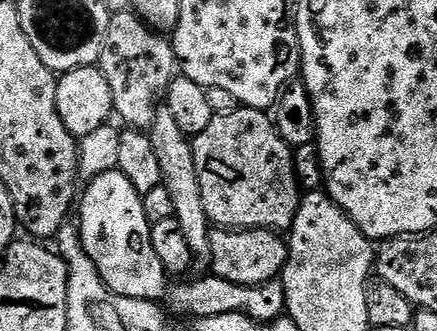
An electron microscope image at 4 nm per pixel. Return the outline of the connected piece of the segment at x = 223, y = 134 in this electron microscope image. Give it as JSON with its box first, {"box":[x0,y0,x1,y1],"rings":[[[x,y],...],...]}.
{"box":[191,107,302,231],"rings":[[[237,107],[229,113],[215,114],[210,127],[206,127],[206,131],[191,138],[191,142],[194,151],[194,167],[198,167],[198,183],[202,187],[202,203],[206,207],[206,215],[213,226],[222,229],[271,229],[273,231],[291,229],[302,196],[302,186],[300,180],[296,178],[296,158],[292,146],[284,142],[282,135],[278,135],[275,120],[265,110]]]}

